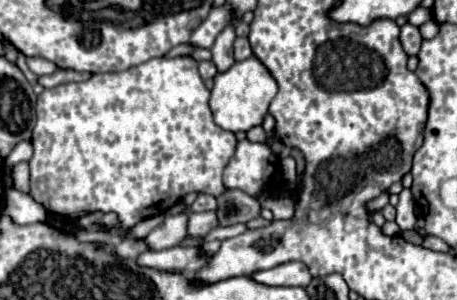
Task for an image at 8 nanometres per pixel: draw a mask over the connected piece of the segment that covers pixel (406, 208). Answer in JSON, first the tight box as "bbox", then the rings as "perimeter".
{"bbox":[396,188,416,230],"perimeter":[[[408,188],[400,192],[400,202],[396,206],[396,224],[400,230],[412,230],[416,224],[416,204]]]}

